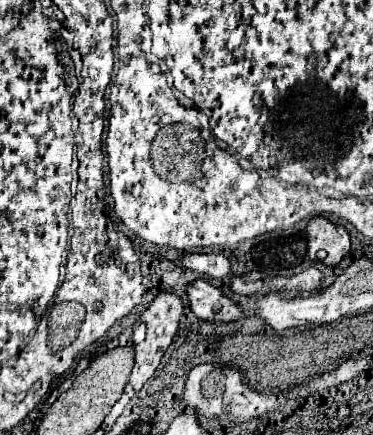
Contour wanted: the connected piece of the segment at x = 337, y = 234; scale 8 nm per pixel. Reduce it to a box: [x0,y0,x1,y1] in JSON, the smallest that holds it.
[308,217,350,265]

